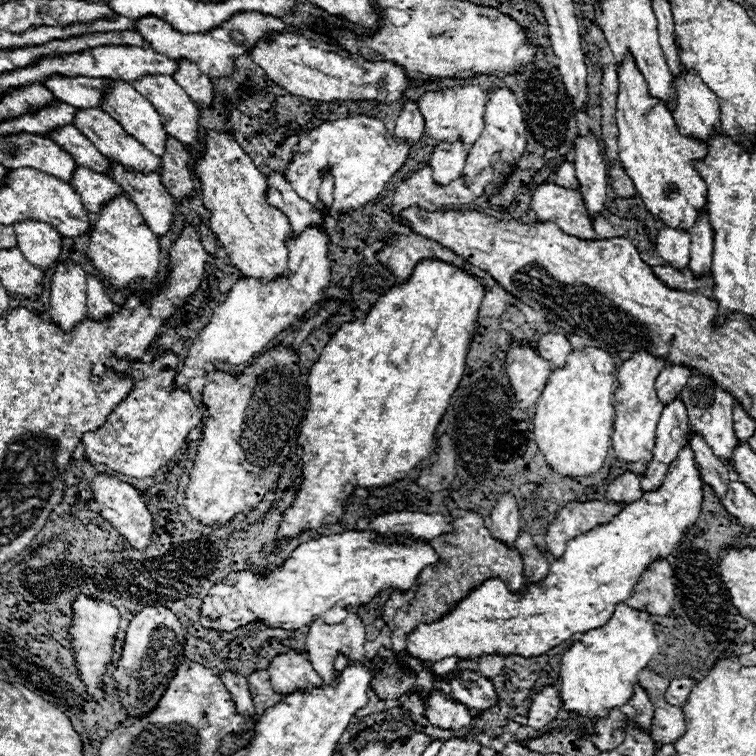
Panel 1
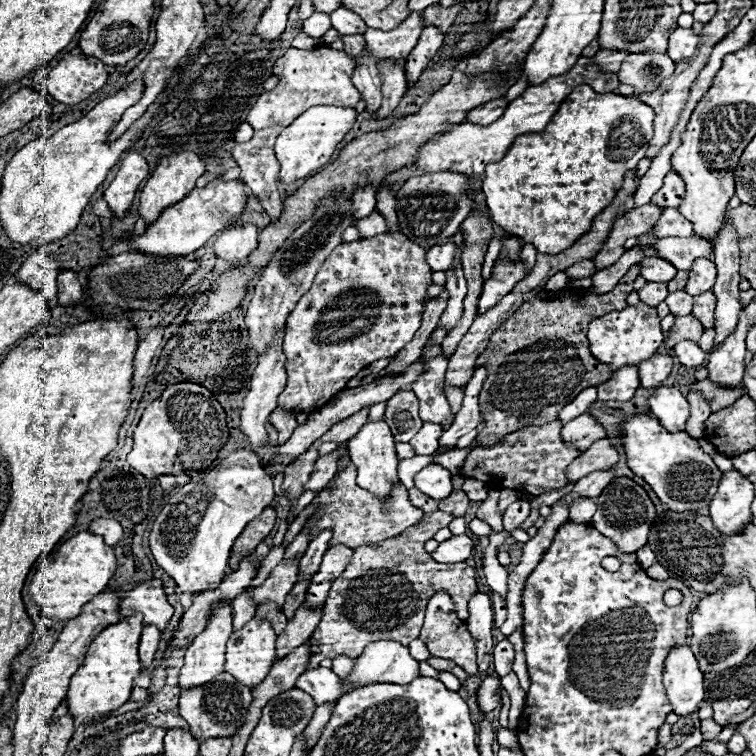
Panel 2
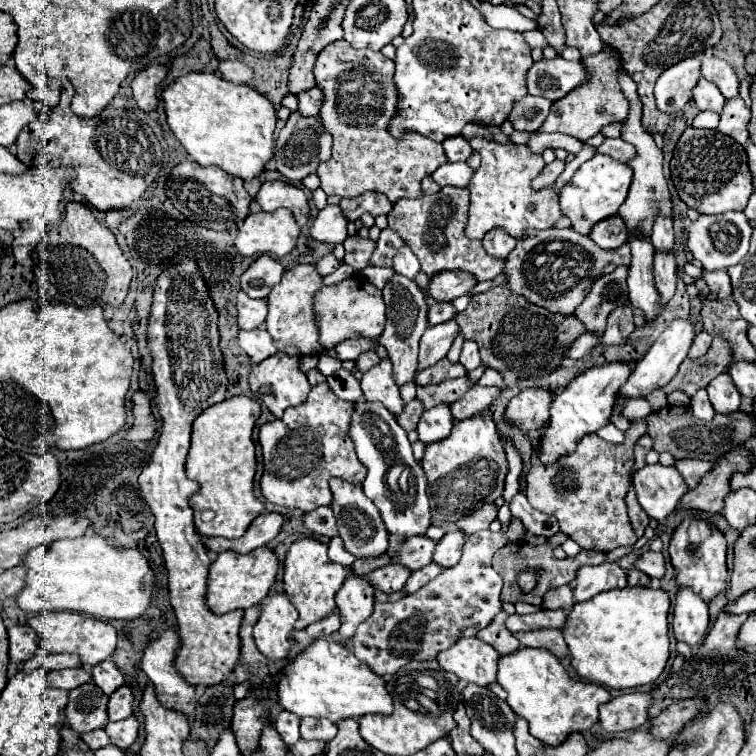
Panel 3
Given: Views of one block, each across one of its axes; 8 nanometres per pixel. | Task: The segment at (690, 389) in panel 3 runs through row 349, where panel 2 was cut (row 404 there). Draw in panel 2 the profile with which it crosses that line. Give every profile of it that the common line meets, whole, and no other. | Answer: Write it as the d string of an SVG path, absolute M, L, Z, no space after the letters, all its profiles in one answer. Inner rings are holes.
M702 380L702 382L696 382L696 384L692 384L692 386L706 396L712 412L716 412L716 410L720 410L720 408L726 408L728 404L734 404L734 402L746 392L744 386L726 388L726 386L712 384L710 380Z

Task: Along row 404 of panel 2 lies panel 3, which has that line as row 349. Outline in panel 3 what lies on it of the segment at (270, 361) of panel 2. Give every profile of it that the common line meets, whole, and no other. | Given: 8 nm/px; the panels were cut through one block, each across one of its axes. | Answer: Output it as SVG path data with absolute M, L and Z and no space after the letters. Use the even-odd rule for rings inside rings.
M266 328L240 330L238 344L252 358L252 362L262 362L276 352L276 346L272 344L272 338L268 336Z

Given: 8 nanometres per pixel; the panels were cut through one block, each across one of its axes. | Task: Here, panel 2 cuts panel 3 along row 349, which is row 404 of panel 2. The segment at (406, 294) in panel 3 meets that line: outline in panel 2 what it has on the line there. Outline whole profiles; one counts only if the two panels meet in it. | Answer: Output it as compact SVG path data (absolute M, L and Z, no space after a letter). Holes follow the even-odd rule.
M400 390L386 402L386 424L392 428L396 442L408 442L420 430L418 400L412 390Z

